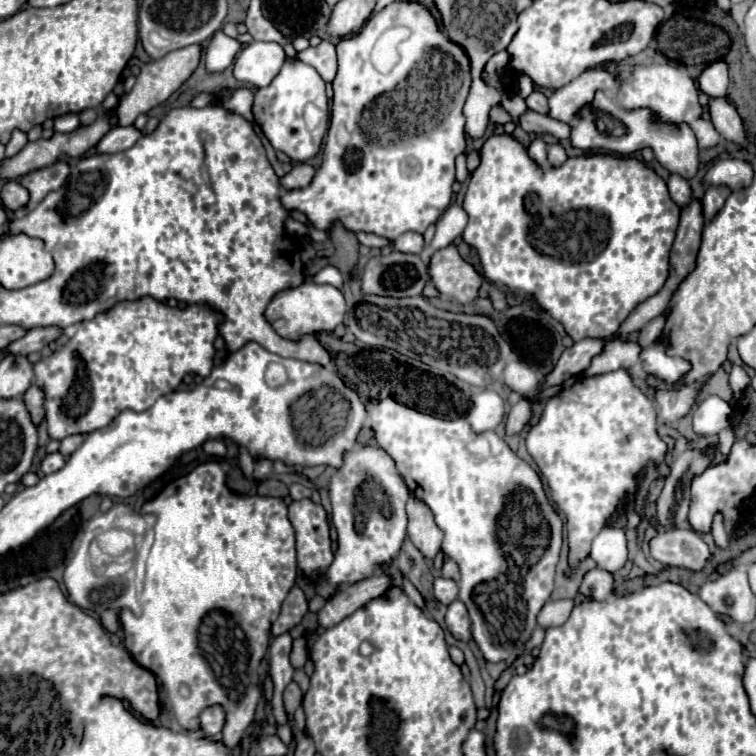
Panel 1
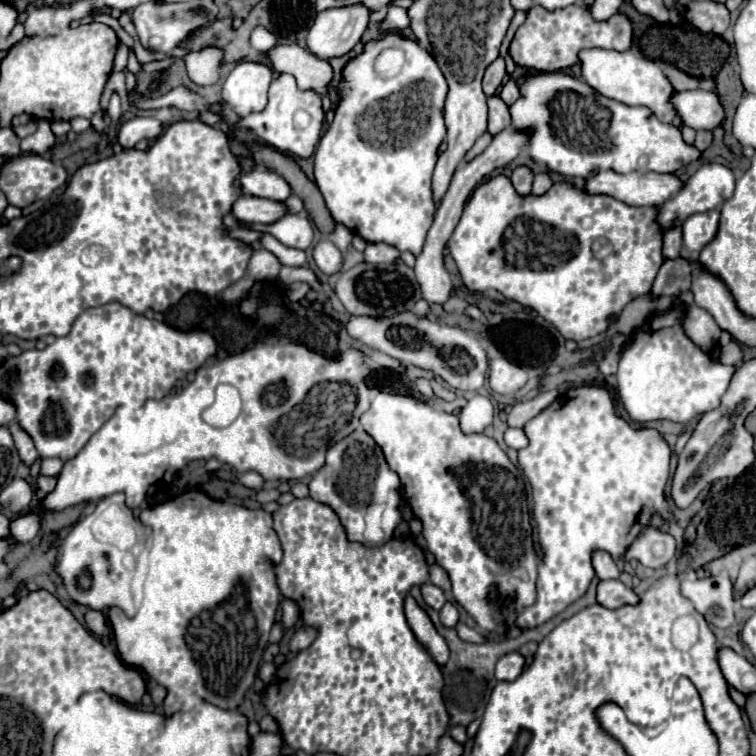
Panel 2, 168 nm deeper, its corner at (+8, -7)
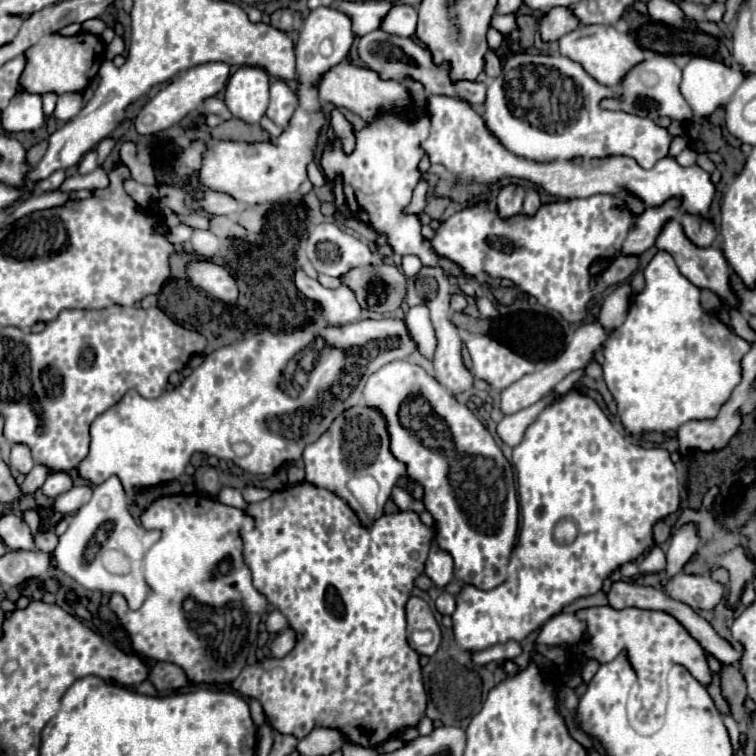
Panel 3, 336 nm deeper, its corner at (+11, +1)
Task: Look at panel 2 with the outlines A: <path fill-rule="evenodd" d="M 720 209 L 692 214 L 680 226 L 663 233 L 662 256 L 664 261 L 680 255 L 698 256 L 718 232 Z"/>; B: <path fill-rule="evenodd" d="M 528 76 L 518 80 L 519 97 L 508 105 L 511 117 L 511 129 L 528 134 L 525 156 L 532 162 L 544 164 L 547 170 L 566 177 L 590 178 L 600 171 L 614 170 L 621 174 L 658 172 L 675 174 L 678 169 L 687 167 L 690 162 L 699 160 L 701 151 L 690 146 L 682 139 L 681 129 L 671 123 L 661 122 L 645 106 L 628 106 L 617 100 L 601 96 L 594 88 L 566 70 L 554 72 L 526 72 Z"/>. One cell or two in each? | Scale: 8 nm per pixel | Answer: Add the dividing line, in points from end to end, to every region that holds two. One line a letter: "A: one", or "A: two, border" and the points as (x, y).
A: two, border (680, 226), (682, 252), (684, 254)
B: one

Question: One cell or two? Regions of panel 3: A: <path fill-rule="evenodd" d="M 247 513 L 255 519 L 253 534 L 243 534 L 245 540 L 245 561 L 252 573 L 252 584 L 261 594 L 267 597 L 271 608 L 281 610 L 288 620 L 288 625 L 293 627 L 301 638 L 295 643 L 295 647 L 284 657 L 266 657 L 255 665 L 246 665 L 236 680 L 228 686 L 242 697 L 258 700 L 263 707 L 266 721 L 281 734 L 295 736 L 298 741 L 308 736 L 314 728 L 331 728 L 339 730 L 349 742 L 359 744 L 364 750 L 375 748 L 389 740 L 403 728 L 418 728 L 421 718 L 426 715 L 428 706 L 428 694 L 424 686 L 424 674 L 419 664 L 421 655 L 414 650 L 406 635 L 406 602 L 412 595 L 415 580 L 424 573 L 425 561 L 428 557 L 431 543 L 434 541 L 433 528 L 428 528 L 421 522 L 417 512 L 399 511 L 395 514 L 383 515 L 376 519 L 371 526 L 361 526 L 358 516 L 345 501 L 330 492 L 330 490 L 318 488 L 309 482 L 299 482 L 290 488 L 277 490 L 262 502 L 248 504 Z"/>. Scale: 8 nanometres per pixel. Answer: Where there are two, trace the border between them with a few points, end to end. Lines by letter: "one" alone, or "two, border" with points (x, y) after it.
A: one

